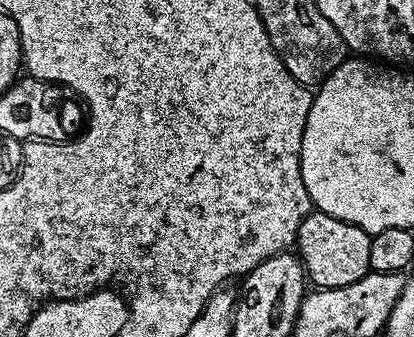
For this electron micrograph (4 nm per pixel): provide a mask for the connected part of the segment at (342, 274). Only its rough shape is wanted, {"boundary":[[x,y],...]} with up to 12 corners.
{"boundary":[[317,209],[296,254],[318,289],[370,270],[369,231]]}

